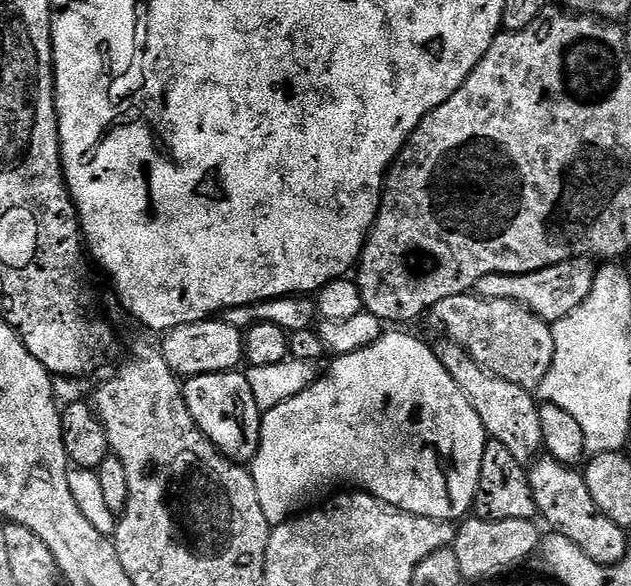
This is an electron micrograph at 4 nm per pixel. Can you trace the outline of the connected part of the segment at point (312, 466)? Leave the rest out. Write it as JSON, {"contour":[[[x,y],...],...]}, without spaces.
{"contour":[[[387,332],[375,344],[371,344],[359,352],[334,357],[332,361],[334,362],[330,364],[326,374],[324,371],[316,382],[311,383],[303,392],[299,392],[299,396],[279,404],[279,408],[264,411],[261,419],[259,452],[251,463],[251,473],[255,480],[255,492],[259,492],[259,504],[263,507],[263,516],[267,516],[270,527],[282,526],[290,518],[316,507],[318,503],[328,499],[334,493],[333,486],[341,486],[344,482],[349,485],[346,487],[373,494],[379,500],[383,500],[395,508],[406,510],[408,514],[451,523],[464,519],[474,509],[477,501],[479,472],[483,468],[483,452],[487,435],[475,408],[471,408],[471,404],[467,400],[467,396],[463,396],[459,384],[455,384],[455,380],[449,375],[447,368],[443,368],[443,364],[437,358],[436,349],[432,345],[429,347],[427,343],[420,342],[413,334]]]}

